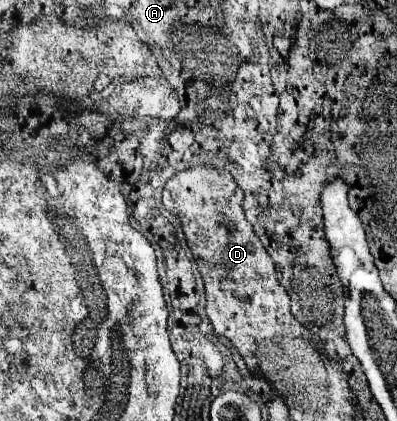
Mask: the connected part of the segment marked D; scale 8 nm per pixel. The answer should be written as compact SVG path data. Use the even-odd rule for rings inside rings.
M200 165L180 171L172 179L168 179L162 193L162 203L180 219L186 243L200 267L206 287L206 313L212 321L214 331L228 337L232 345L242 353L248 369L252 371L252 363L256 363L256 373L262 373L262 377L270 383L272 377L282 371L282 365L286 365L286 361L298 359L298 355L322 355L322 345L320 339L290 313L290 297L278 283L274 261L266 253L264 245L256 241L254 231L244 217L242 197L242 189L236 185L228 171L216 169L212 165Z

